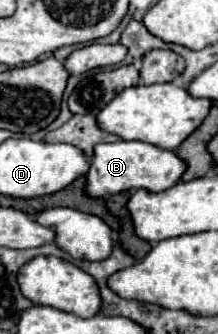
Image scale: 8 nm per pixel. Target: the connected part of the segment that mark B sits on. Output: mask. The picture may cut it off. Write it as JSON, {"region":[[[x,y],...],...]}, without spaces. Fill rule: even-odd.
{"region":[[[115,141],[115,143],[101,143],[93,149],[91,167],[87,171],[87,185],[85,193],[93,199],[109,197],[121,191],[133,189],[147,189],[151,193],[165,191],[173,187],[185,171],[185,163],[167,149],[143,143],[143,141]]]}

